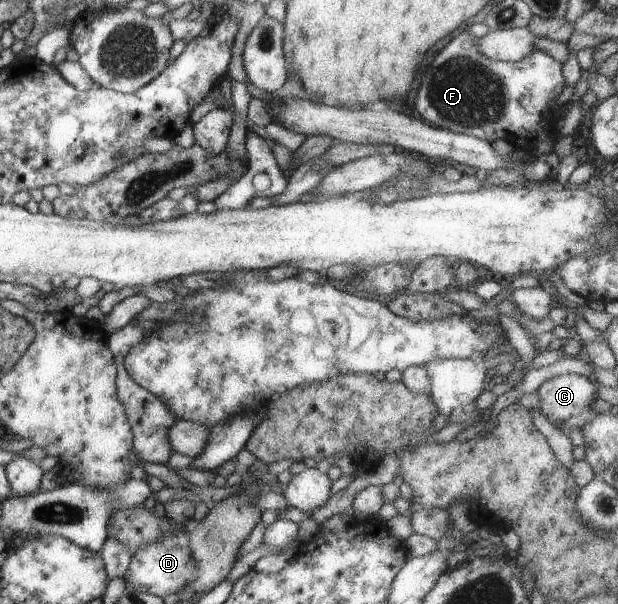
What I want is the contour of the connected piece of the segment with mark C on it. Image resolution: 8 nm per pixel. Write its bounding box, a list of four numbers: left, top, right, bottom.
[537,373,598,432]

